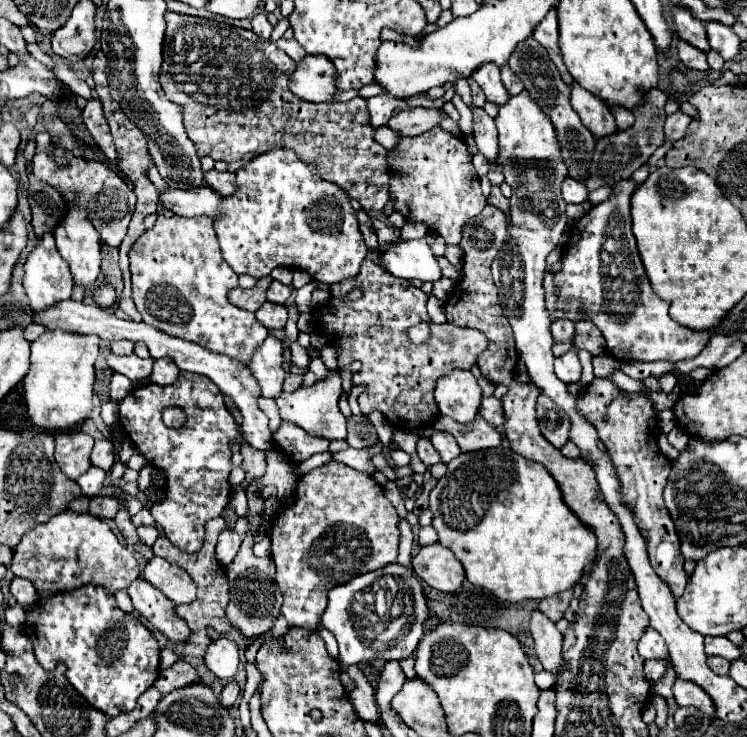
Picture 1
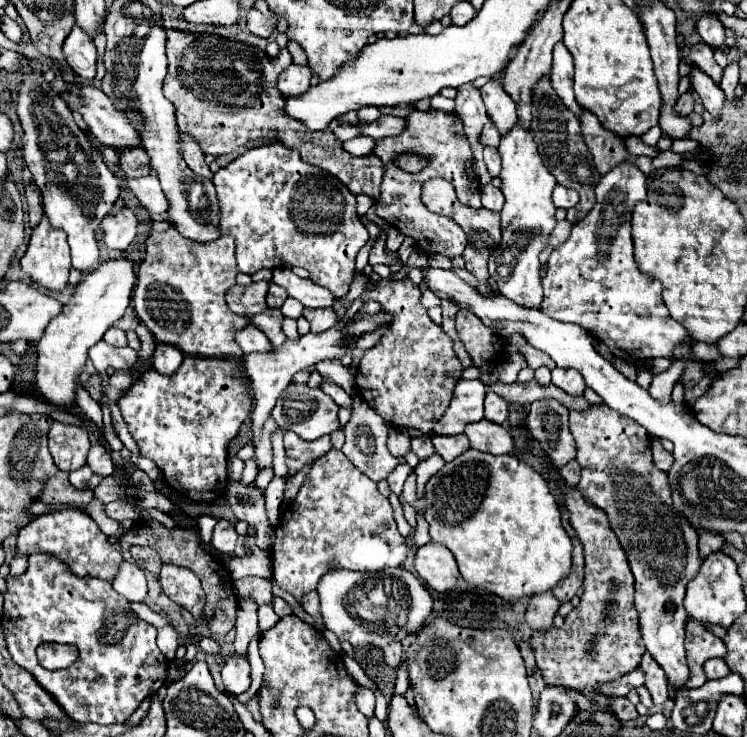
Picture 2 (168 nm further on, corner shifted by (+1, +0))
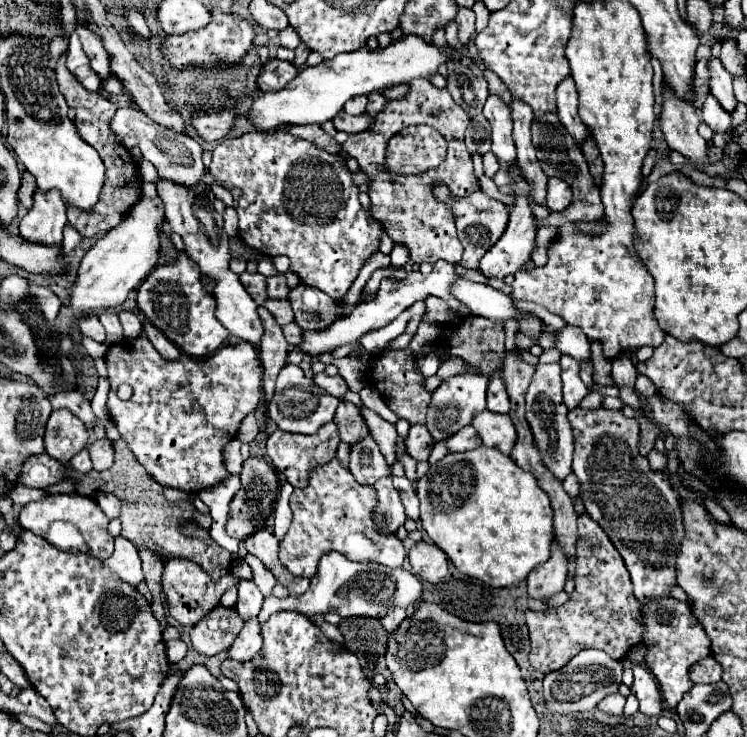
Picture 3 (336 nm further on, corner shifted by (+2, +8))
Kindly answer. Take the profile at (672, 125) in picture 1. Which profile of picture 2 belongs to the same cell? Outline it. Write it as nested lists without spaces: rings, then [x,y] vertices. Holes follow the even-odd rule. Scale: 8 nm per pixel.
[[[689,93],[679,97],[679,103],[675,103],[675,111],[679,111],[679,115],[689,115],[693,111],[693,97]]]

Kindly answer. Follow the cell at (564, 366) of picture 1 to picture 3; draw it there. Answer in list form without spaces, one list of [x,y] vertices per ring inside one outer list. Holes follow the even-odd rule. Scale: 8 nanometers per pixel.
[[[562,355],[560,359],[562,367],[562,397],[566,407],[572,411],[578,407],[578,403],[586,397],[588,387],[580,379],[580,365],[576,359],[570,359],[570,355]]]

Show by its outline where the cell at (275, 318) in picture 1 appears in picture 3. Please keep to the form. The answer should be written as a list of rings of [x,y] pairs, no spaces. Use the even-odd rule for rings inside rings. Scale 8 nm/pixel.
[[[258,307],[258,313],[264,323],[264,335],[260,339],[260,349],[258,349],[262,367],[264,367],[262,389],[264,389],[266,399],[270,399],[274,395],[274,383],[276,383],[278,371],[286,363],[286,357],[288,357],[288,343],[284,339],[282,327],[274,321],[274,317],[264,307]]]

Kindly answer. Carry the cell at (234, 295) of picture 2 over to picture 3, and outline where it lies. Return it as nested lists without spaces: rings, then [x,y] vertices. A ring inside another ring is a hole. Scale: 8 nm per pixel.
[[[244,271],[240,275],[240,281],[242,281],[244,289],[250,293],[250,297],[256,301],[256,305],[262,305],[268,299],[268,295],[266,295],[266,277],[264,275]]]

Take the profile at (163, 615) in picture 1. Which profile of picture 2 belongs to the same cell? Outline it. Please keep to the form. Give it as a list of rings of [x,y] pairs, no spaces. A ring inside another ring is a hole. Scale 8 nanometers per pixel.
[[[125,561],[113,581],[113,589],[127,597],[129,601],[145,601],[147,599],[145,573],[137,565]]]

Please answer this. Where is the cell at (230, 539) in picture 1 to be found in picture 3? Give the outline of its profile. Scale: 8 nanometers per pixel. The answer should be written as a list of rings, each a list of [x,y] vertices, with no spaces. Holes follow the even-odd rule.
[[[248,457],[242,465],[242,471],[240,471],[240,483],[242,483],[242,487],[232,497],[232,503],[230,503],[226,533],[230,537],[244,541],[246,535],[254,535],[254,531],[260,531],[262,527],[266,527],[266,521],[272,515],[274,503],[278,499],[280,479],[278,479],[276,469],[272,467],[272,463],[266,457]]]

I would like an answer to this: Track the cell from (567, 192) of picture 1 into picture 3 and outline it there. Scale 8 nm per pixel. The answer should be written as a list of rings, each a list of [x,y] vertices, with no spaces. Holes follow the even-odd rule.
[[[550,177],[548,181],[548,209],[550,211],[564,211],[568,205],[572,203],[572,195],[570,195],[570,187],[566,187],[566,183],[558,177]]]

